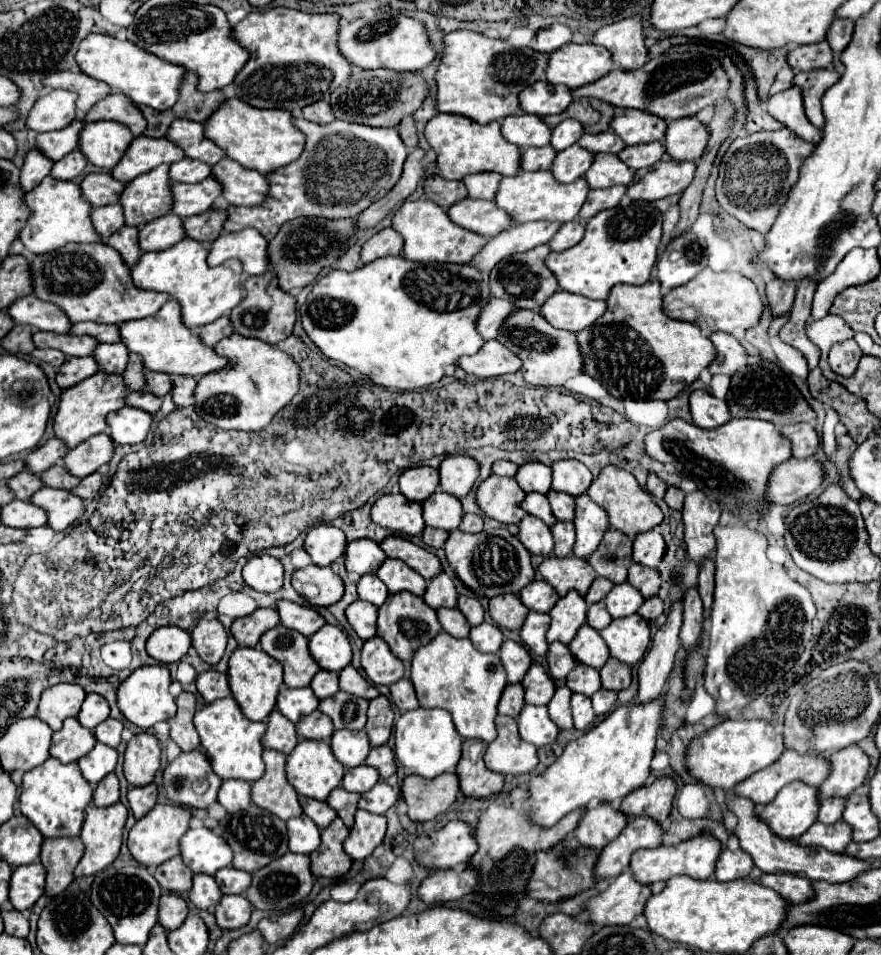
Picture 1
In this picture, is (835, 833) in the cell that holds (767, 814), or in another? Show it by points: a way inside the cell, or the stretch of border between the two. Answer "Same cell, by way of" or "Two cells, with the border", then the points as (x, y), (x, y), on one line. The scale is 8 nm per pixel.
Two cells, with the border (797, 840), (818, 820)

